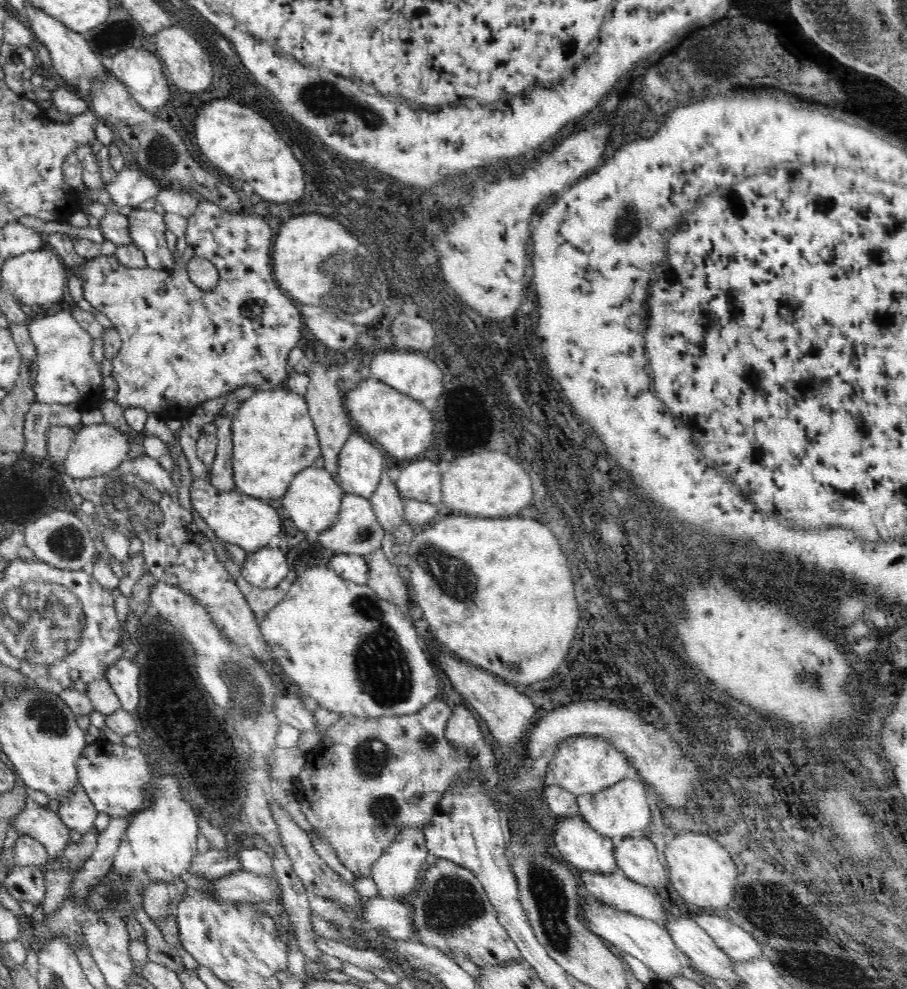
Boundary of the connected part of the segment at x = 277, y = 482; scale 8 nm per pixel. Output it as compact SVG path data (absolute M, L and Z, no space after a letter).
M285 384L273 389L258 389L242 402L234 412L232 432L235 486L265 503L270 499L282 498L293 476L314 465L314 461L321 456L319 435L311 419L307 400Z

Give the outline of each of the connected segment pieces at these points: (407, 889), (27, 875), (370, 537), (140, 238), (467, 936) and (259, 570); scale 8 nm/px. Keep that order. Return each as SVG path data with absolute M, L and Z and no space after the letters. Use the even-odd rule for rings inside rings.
M406 825L398 830L371 870L371 877L378 887L380 897L400 899L410 896L417 885L417 878L422 871L421 866L428 853L423 827Z
M15 864L10 868L4 884L4 892L14 900L25 900L36 904L45 900L45 886L42 866Z
M345 493L340 510L340 520L330 530L318 536L324 546L332 550L332 554L355 554L369 558L381 549L384 525L374 511L373 502L361 494Z
M134 208L127 217L132 240L145 253L149 267L162 275L172 271L175 264L167 248L167 226L162 213Z
M441 858L435 864L425 870L424 882L420 884L418 895L412 896L414 903L414 923L418 927L419 938L412 940L422 941L428 945L434 945L447 952L446 946L458 947L464 951L475 964L478 963L502 963L508 958L520 957L519 948L510 938L508 931L499 923L491 900L483 890L481 882L469 870L462 868L451 860Z
M269 545L248 552L241 564L241 575L258 589L273 589L288 574L286 553Z

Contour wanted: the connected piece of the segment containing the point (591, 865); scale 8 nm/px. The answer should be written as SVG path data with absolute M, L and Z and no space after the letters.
M565 818L556 822L554 826L554 841L557 849L568 864L582 873L601 874L610 876L620 872L616 858L616 843L610 837L598 834L583 818Z

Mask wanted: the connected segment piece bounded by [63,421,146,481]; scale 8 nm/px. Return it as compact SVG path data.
M106 422L100 424L84 425L74 439L74 444L68 450L63 464L65 466L65 473L71 476L76 481L81 478L86 478L92 475L99 475L106 471L111 471L117 467L123 459L128 457L130 450L134 444L143 444L146 435L143 431L124 432L120 427L116 427Z

